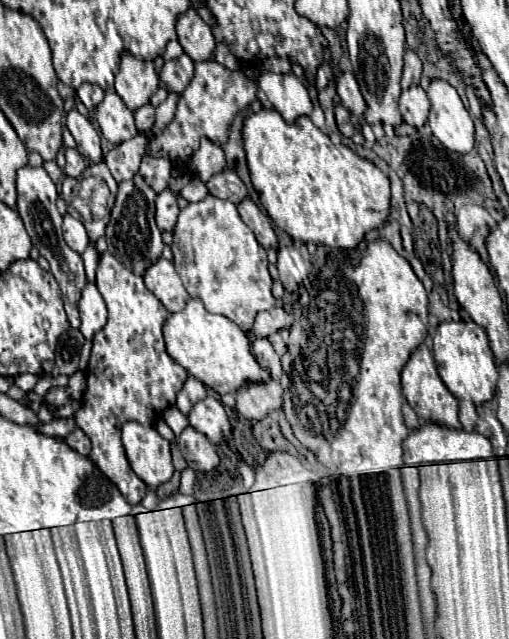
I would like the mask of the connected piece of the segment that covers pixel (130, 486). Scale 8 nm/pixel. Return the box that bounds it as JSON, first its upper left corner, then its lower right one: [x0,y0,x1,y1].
[75,253,187,505]

